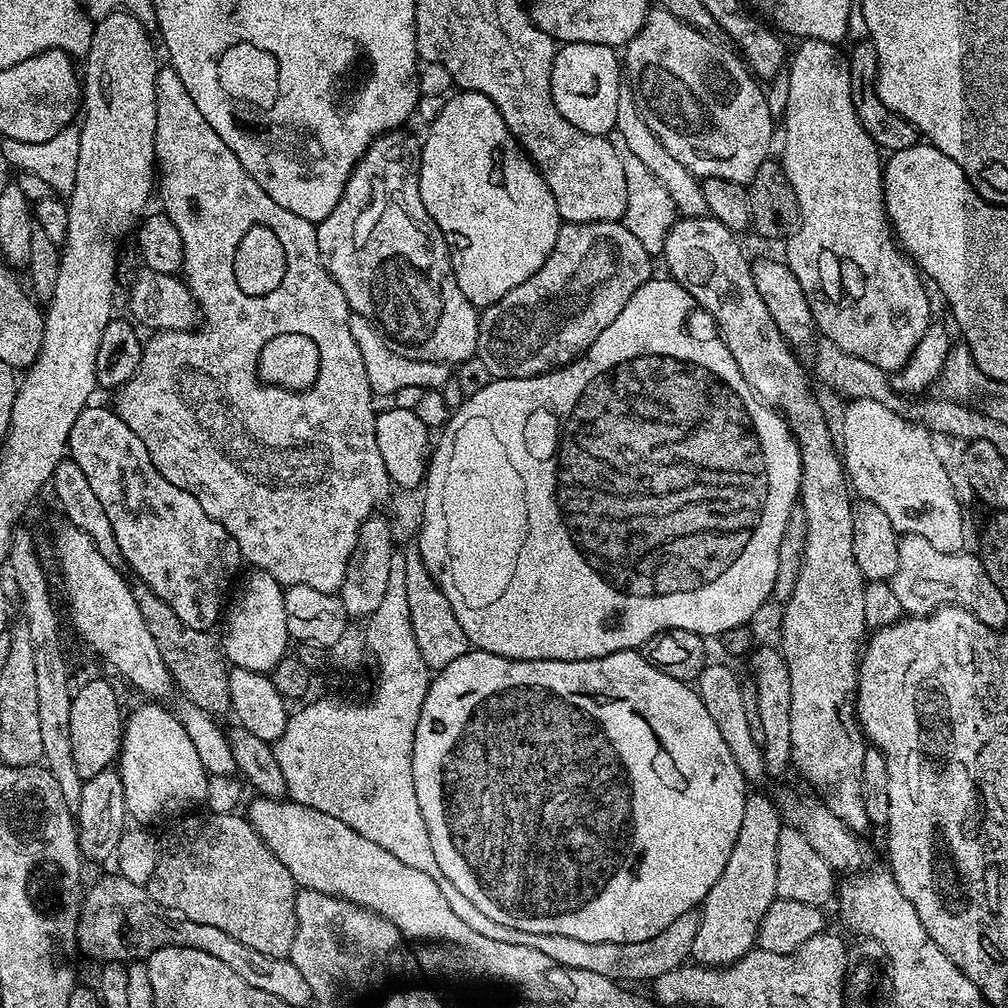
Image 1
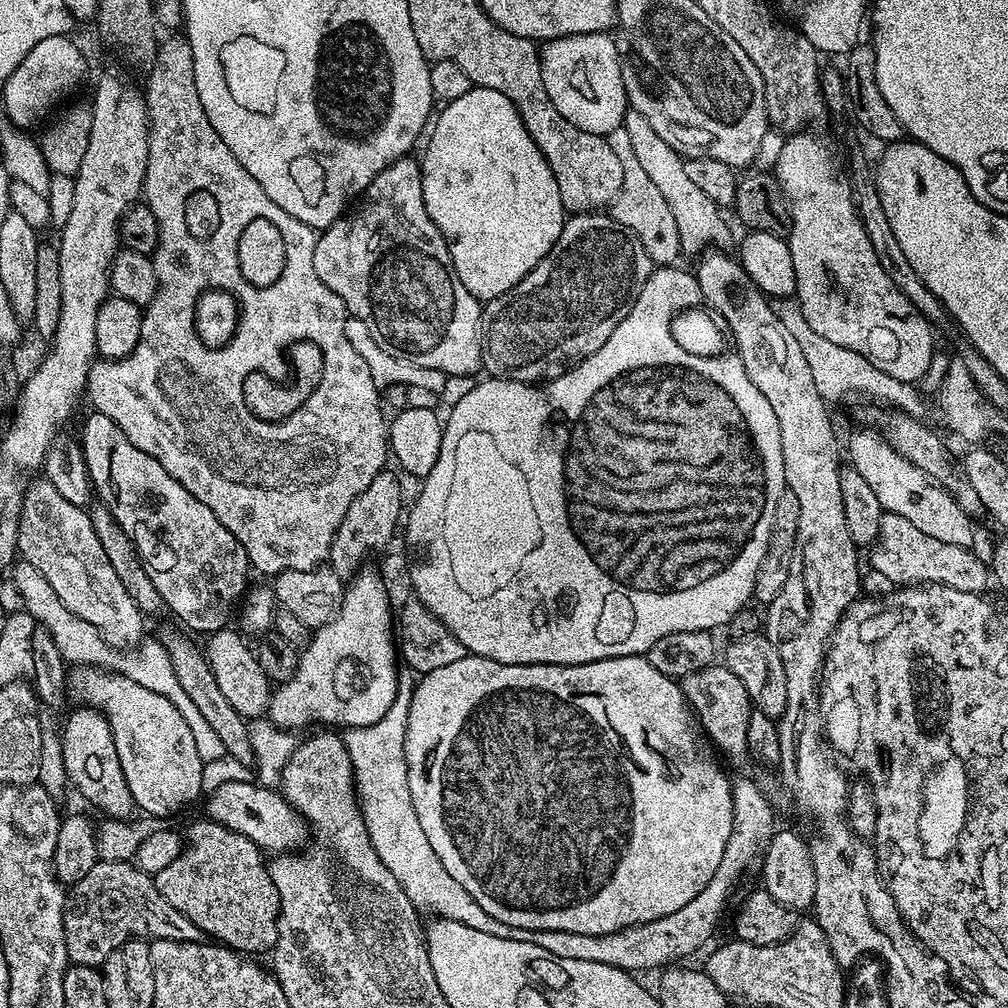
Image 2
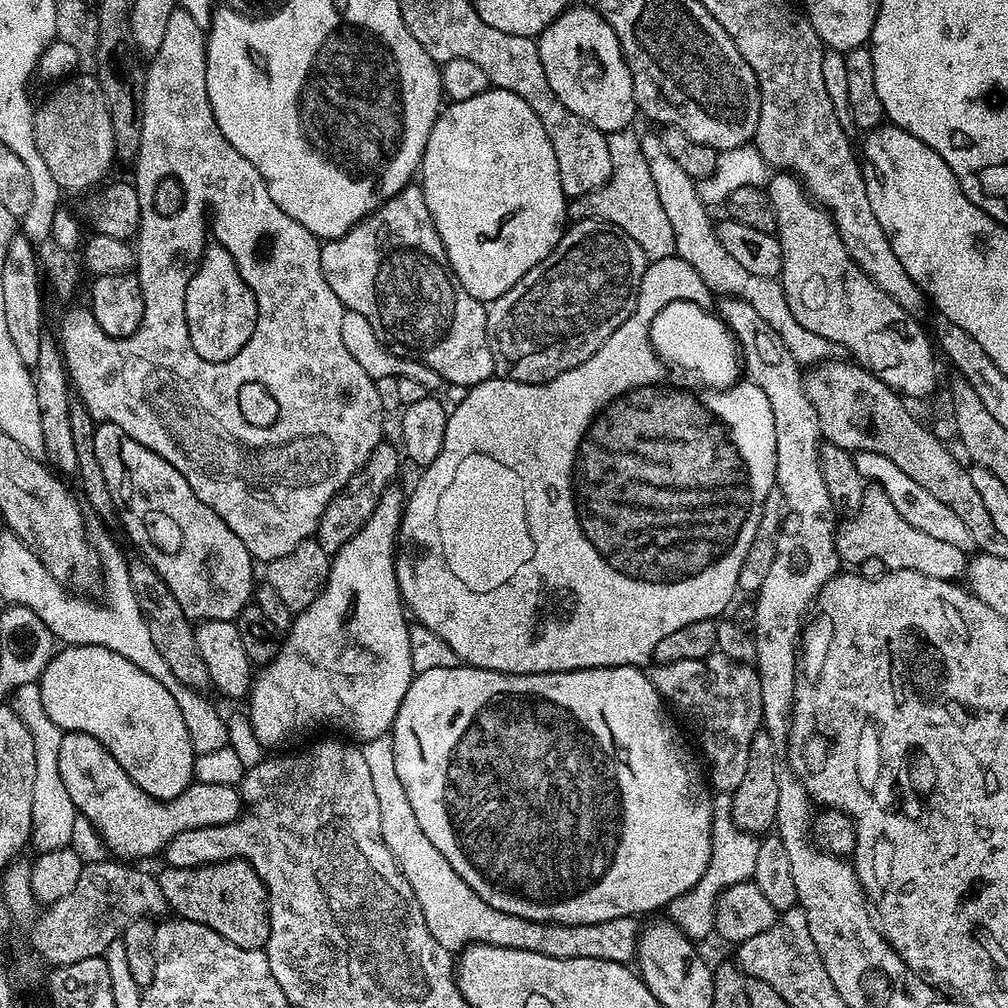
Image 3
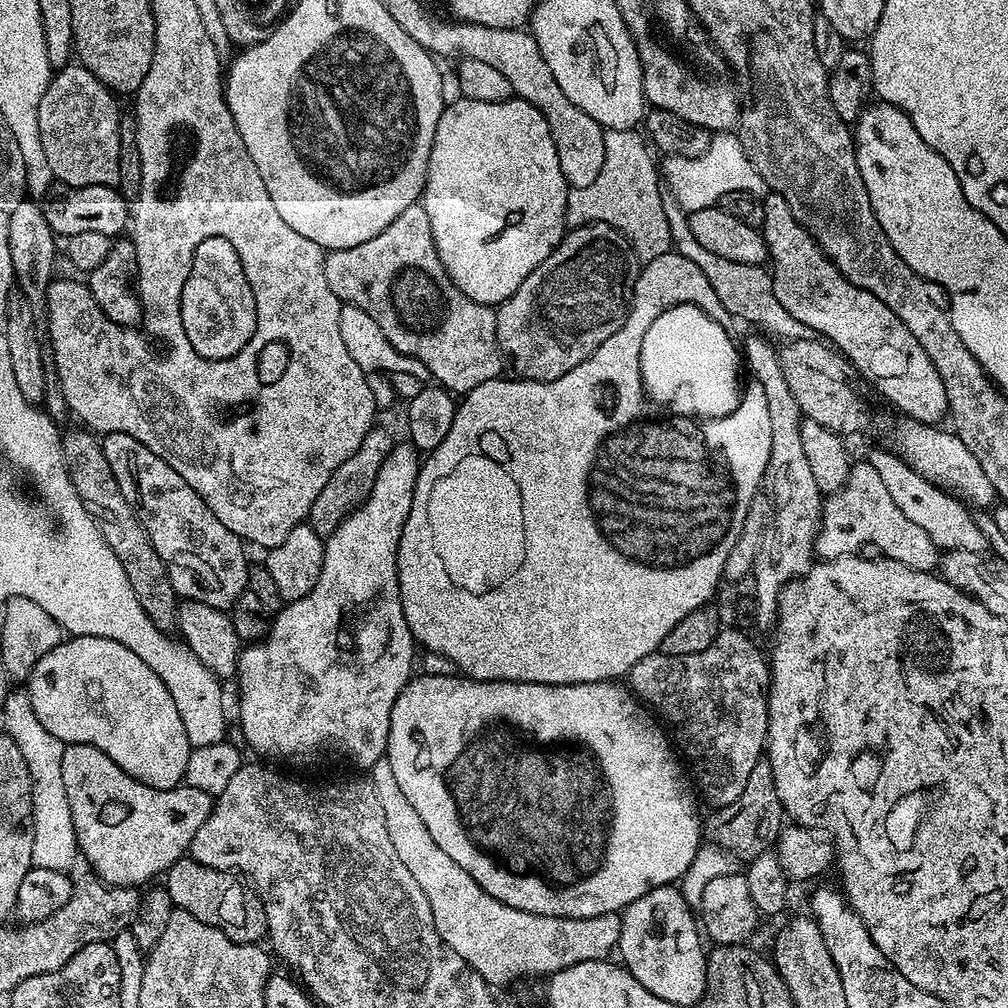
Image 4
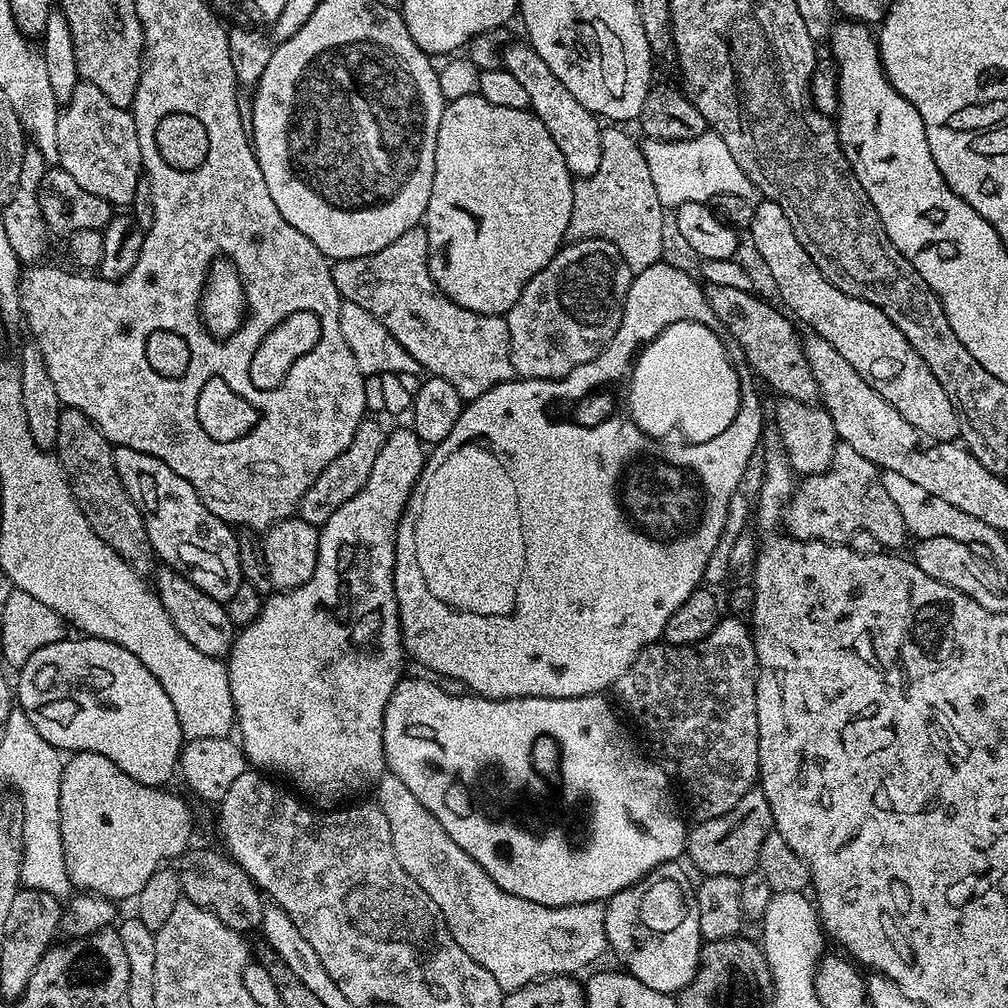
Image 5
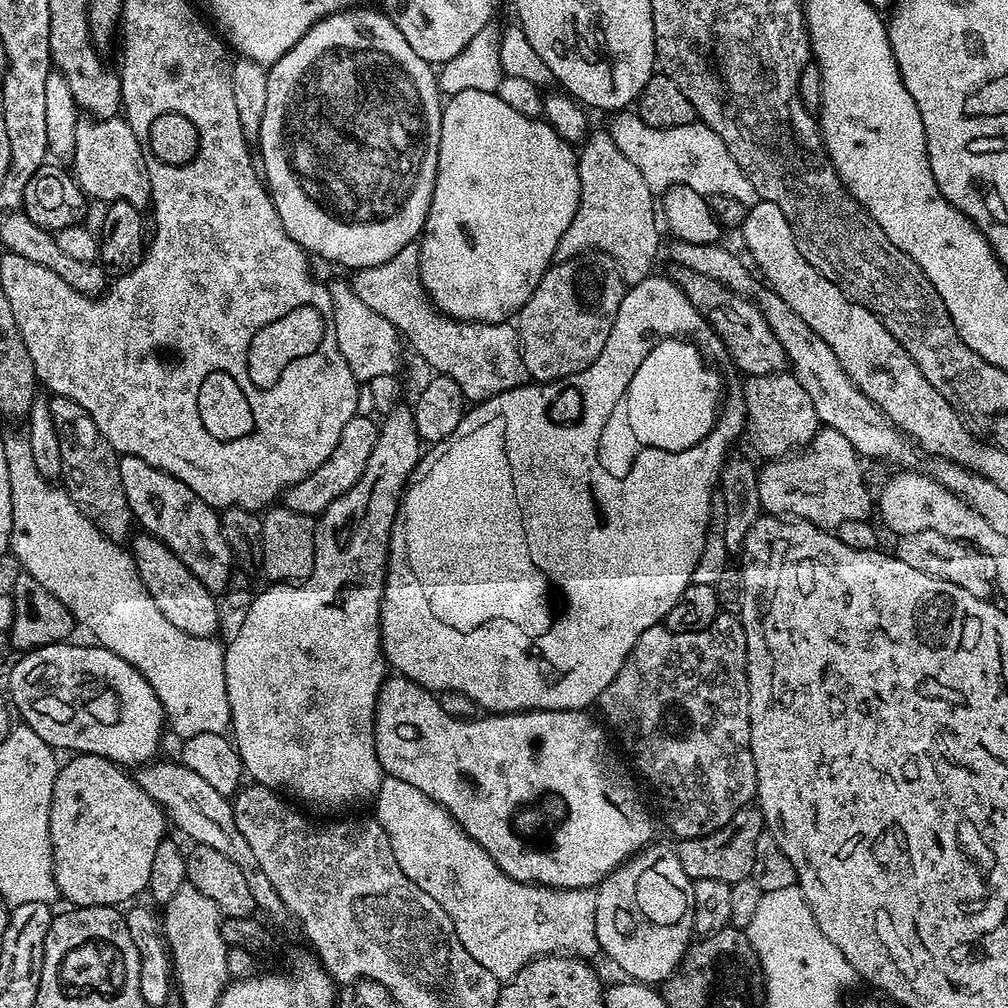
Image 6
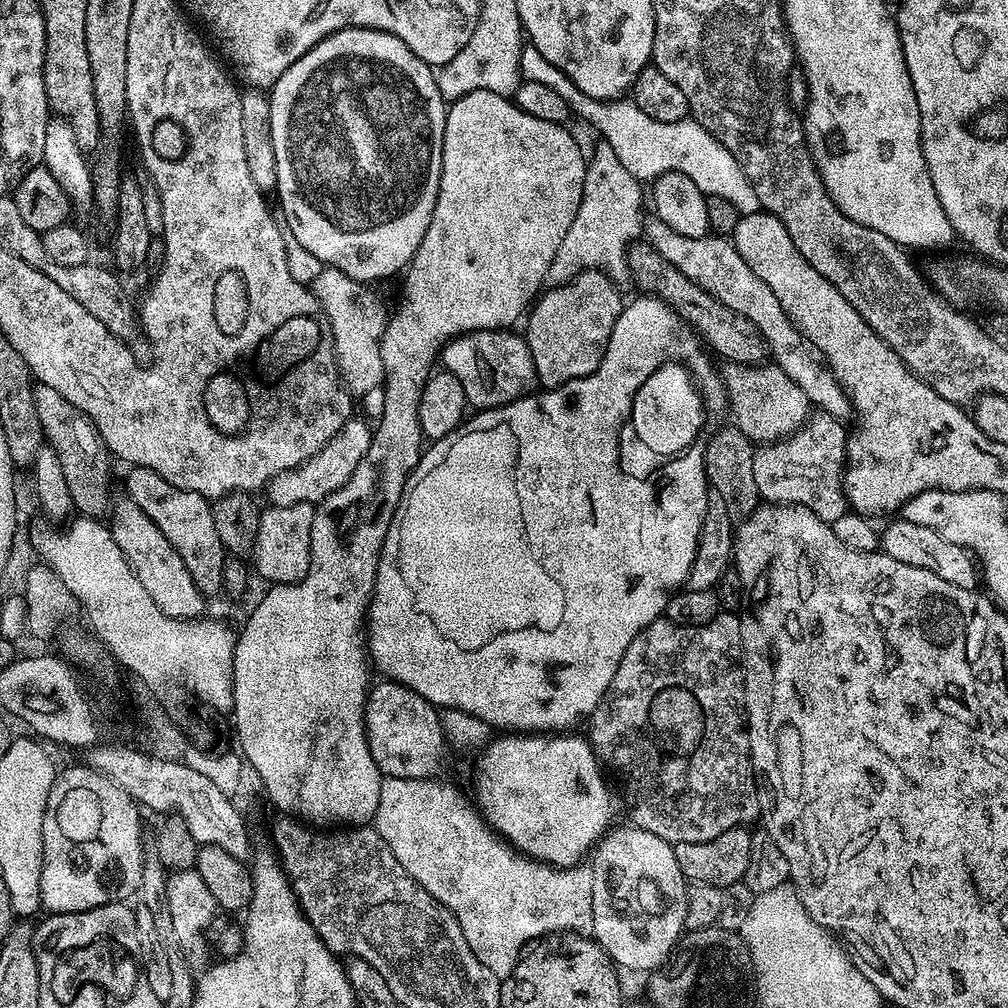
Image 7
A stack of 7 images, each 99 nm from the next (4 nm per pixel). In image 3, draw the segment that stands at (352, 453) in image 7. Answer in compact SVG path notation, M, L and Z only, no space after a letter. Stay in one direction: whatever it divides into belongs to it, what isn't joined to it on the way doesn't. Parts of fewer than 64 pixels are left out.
M382 442L372 451L367 462L355 472L350 482L346 482L342 491L337 492L336 497L326 506L326 510L322 510L322 518L318 522L314 537L322 546L322 550L334 554L339 548L346 546L346 542L350 542L350 538L354 538L354 534L358 534L358 530L366 526L384 491L393 487L395 480L392 479L400 472L402 452L395 443L394 445L388 443Z

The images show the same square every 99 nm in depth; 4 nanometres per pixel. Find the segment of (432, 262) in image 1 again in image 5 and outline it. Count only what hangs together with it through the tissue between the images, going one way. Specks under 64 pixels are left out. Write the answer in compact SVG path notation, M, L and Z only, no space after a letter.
M423 227L406 230L402 238L369 256L335 261L332 277L344 300L370 310L428 376L450 382L461 400L477 400L486 390L513 379L507 319L471 312L442 294L430 278L428 233Z

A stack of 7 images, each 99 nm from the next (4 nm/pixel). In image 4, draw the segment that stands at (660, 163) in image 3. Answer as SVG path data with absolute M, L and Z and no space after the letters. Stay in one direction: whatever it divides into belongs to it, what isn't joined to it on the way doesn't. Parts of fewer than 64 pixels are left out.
M671 194L662 195L662 210L668 219L675 251L690 258L690 262L694 262L694 266L698 266L698 270L702 270L702 274L706 274L706 278L710 282L707 291L711 295L716 295L717 302L730 315L737 316L740 320L749 320L752 324L758 324L765 328L765 330L762 329L765 333L770 332L771 334L768 334L771 337L781 336L781 341L784 342L813 339L814 334L810 330L810 326L802 326L802 322L798 322L798 318L794 318L794 314L788 313L786 306L782 306L782 302L778 302L778 294L774 294L772 277L765 269L764 272L760 269L763 267L759 263L745 262L743 259L731 256L710 254L710 250L706 250L706 246L698 243L698 238L694 238L694 234L690 232L689 213L685 212L682 206L678 206L678 202Z

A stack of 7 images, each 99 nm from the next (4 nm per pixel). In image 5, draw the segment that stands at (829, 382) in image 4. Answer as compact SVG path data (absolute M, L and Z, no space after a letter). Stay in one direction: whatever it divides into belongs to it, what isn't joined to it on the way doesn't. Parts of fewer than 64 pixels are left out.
M708 284L705 289L704 296L708 299L709 310L720 319L721 326L740 347L745 362L749 364L745 365L763 383L765 380L774 391L780 392L776 394L798 402L813 403L818 396L816 383L810 374L810 364L806 362L801 337L792 330L793 321L775 303L772 305L759 300L755 291L734 290L732 286L713 284Z

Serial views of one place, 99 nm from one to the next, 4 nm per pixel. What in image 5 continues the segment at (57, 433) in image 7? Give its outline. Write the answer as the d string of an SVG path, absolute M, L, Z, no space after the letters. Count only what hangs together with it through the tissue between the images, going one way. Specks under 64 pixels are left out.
M64 408L61 411L54 455L60 462L61 473L68 479L68 491L74 494L76 506L82 510L86 522L90 522L92 532L98 534L98 538L106 542L106 546L114 550L118 558L122 558L125 564L129 564L141 578L144 578L147 577L147 572L149 571L149 575L154 568L152 543L144 529L144 519L138 506L130 498L130 494L122 486L122 478L118 478L114 470L113 451L113 445L109 444L108 439L100 433L98 426L94 426L94 422L86 418L86 414L82 414L77 408Z

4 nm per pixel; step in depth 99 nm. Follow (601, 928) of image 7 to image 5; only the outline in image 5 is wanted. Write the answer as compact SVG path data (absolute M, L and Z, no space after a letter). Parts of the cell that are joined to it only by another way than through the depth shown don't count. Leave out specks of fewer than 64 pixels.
M676 862L660 864L604 904L610 952L638 982L669 994L679 994L692 981L702 947L696 890L680 866Z

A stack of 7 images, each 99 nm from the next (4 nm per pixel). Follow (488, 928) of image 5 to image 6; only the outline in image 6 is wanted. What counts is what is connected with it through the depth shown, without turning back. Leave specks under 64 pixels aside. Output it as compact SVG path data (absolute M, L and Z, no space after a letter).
M385 775L384 781L374 801L374 818L386 830L386 838L390 838L390 850L394 850L394 858L414 882L446 914L450 914L450 922L454 922L454 930L470 958L478 962L478 966L486 966L490 974L501 982L507 982L519 974L531 960L537 956L567 954L577 958L592 958L600 952L600 943L596 933L596 894L590 888L545 888L539 884L519 884L511 880L496 865L494 858L478 846L460 829L460 823L448 813L438 802L434 802L418 786L410 786L410 782L402 782L402 778Z

